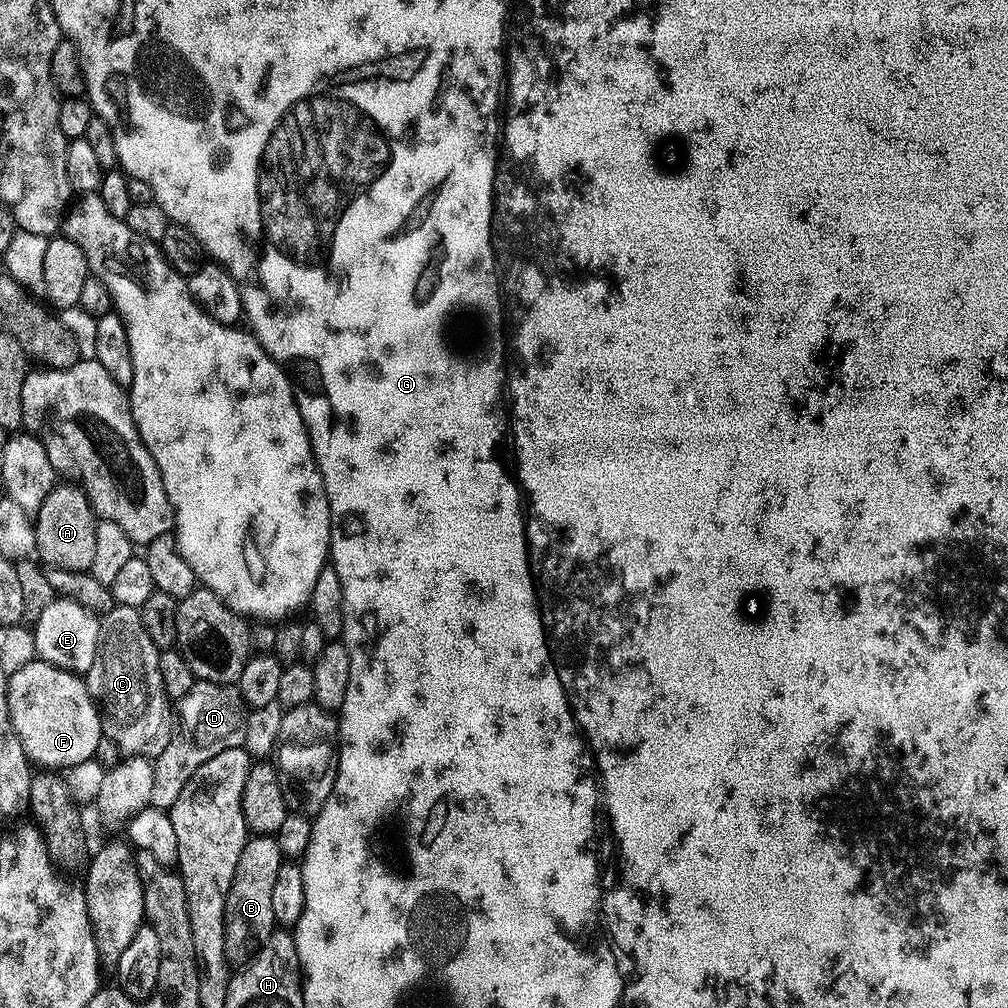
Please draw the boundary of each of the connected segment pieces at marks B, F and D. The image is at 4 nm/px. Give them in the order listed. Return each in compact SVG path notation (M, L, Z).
M253 835L246 842L242 858L238 858L238 870L234 870L234 882L230 882L230 890L226 894L224 929L225 952L229 965L247 965L277 927L271 893L281 863L280 847L275 836Z
M39 658L32 660L26 666L22 666L22 670L18 670L13 676L8 678L8 702L10 704L10 722L14 724L14 734L18 736L18 742L22 742L22 750L26 752L29 761L33 765L39 766L44 770L67 770L78 766L78 762L86 762L87 760L93 759L95 750L98 749L98 740L102 737L100 731L100 715L96 709L96 704L90 698L87 683L77 673L67 672Z
M197 680L190 694L186 694L178 701L178 723L172 733L171 742L166 746L166 750L162 750L160 756L155 757L152 766L154 786L150 789L151 807L170 810L178 794L182 794L182 786L186 786L186 782L196 773L198 766L210 762L210 758L214 758L214 754L222 754L222 750L241 747L246 738L247 721L246 705L236 684L215 684Z

